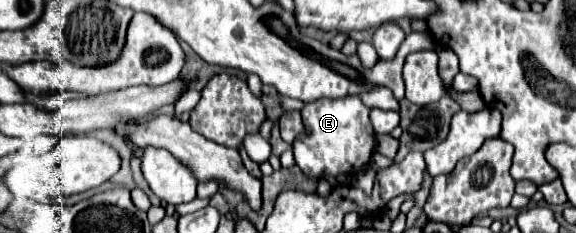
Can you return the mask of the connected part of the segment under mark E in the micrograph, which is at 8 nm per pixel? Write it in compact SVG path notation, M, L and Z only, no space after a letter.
M357 95L345 99L319 99L306 104L301 109L305 131L293 141L295 163L301 171L313 177L337 177L339 173L353 175L363 169L375 151L375 133L369 121L369 111L371 109L365 107Z

